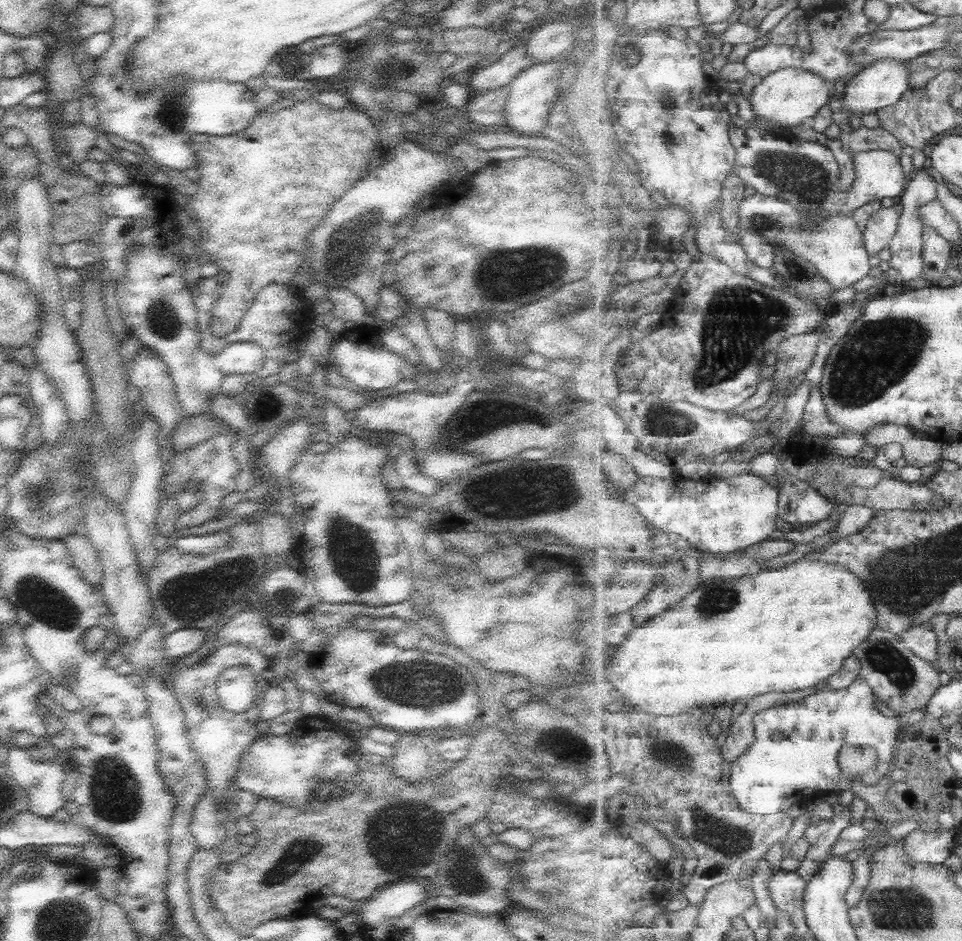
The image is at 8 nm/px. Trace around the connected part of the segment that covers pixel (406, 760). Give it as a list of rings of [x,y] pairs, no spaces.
[[[402,733],[395,741],[391,771],[405,782],[419,782],[427,776],[431,758],[419,736]]]

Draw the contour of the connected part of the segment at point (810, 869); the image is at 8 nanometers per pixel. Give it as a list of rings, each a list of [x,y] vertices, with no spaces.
[[[849,790],[839,798],[839,804],[845,809],[843,814],[833,816],[831,820],[823,819],[811,823],[804,832],[804,838],[810,843],[807,856],[800,860],[798,872],[808,882],[822,868],[822,863],[831,858],[831,846],[837,842],[842,830],[849,828],[853,823],[853,814],[850,807],[858,801],[856,795]]]

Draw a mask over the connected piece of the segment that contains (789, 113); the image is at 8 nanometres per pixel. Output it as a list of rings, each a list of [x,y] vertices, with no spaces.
[[[781,69],[763,77],[759,86],[755,87],[749,102],[755,116],[767,119],[771,124],[781,127],[806,124],[835,96],[827,81],[826,78],[808,70]]]

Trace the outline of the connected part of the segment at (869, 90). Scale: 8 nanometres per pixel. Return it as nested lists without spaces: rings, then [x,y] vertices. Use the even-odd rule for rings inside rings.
[[[881,59],[875,61],[860,71],[855,78],[846,84],[843,97],[843,112],[848,111],[851,116],[877,113],[879,110],[895,105],[903,100],[903,96],[910,88],[911,69],[909,61],[897,59]]]

